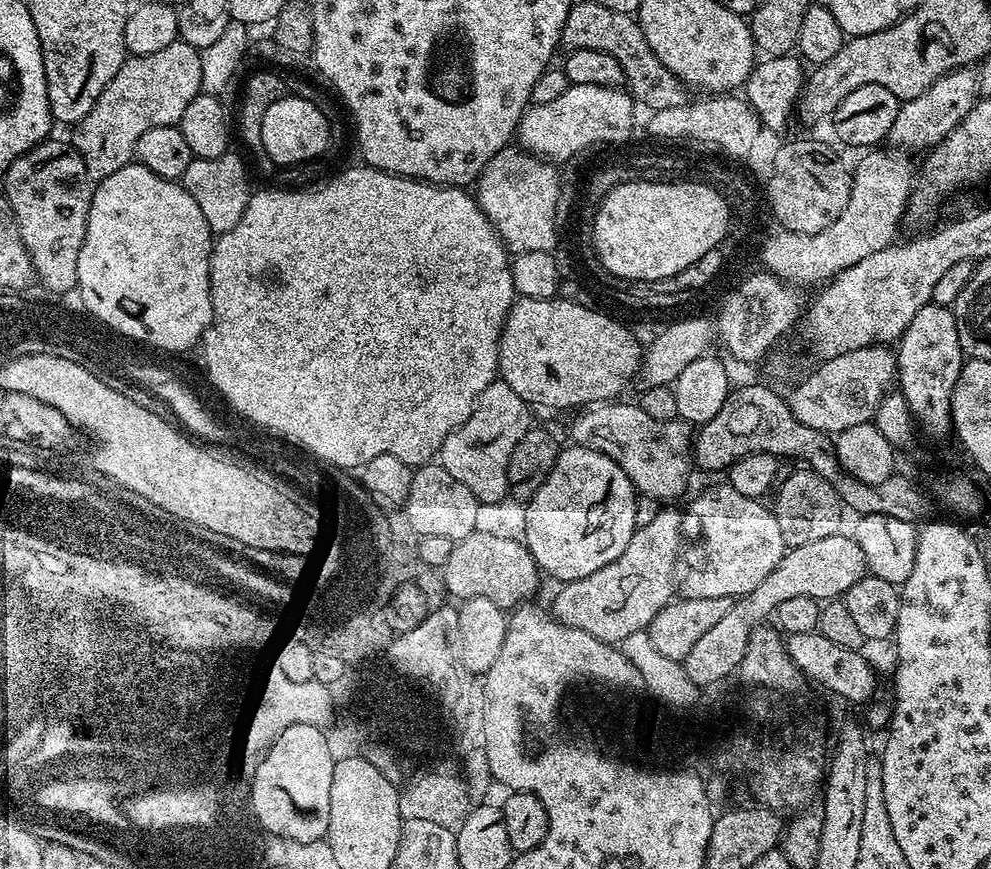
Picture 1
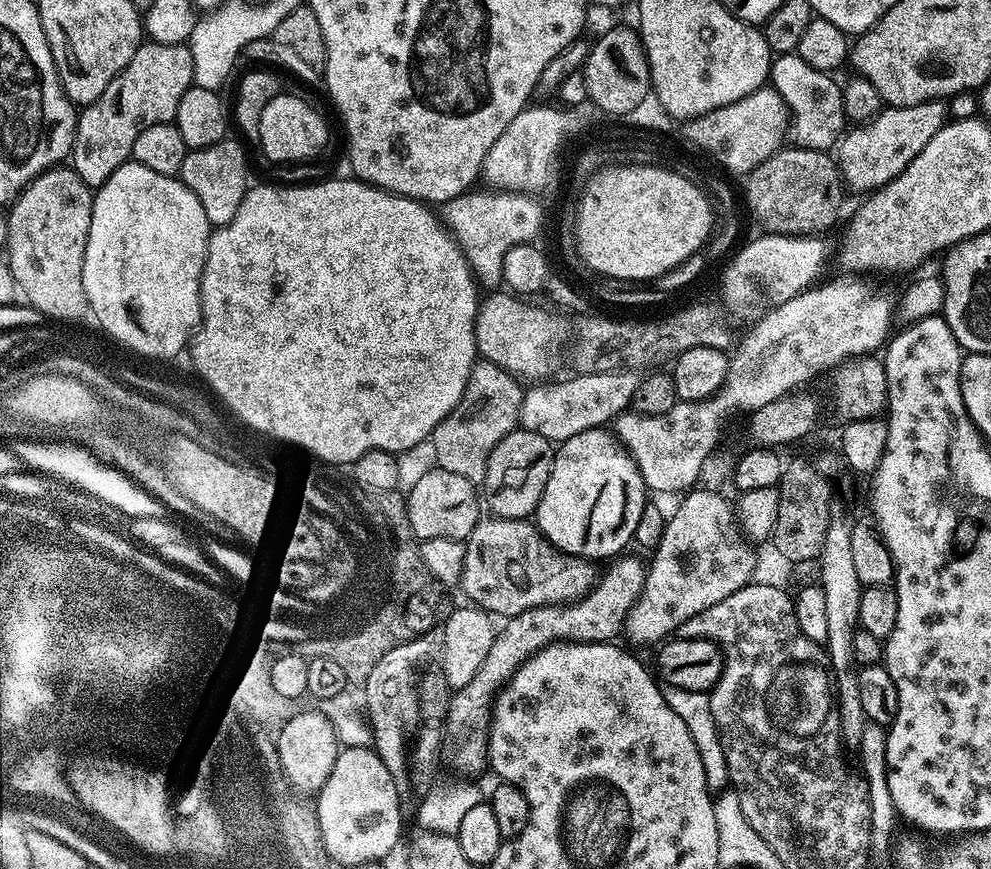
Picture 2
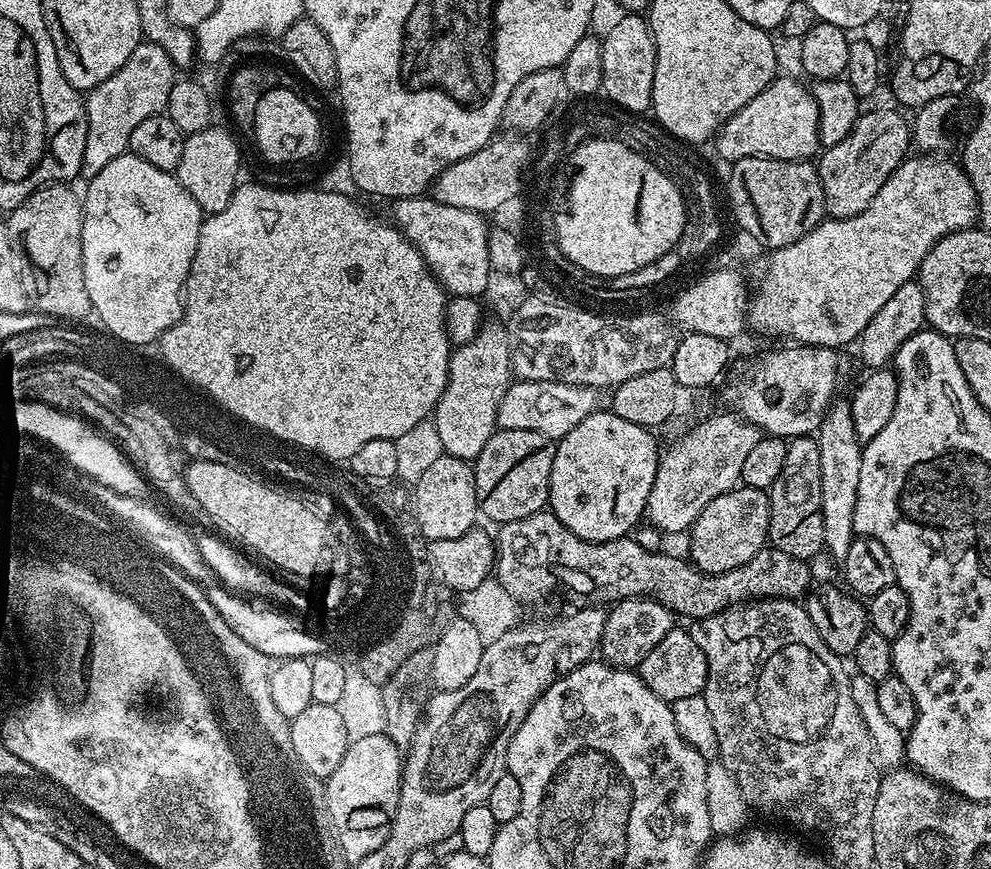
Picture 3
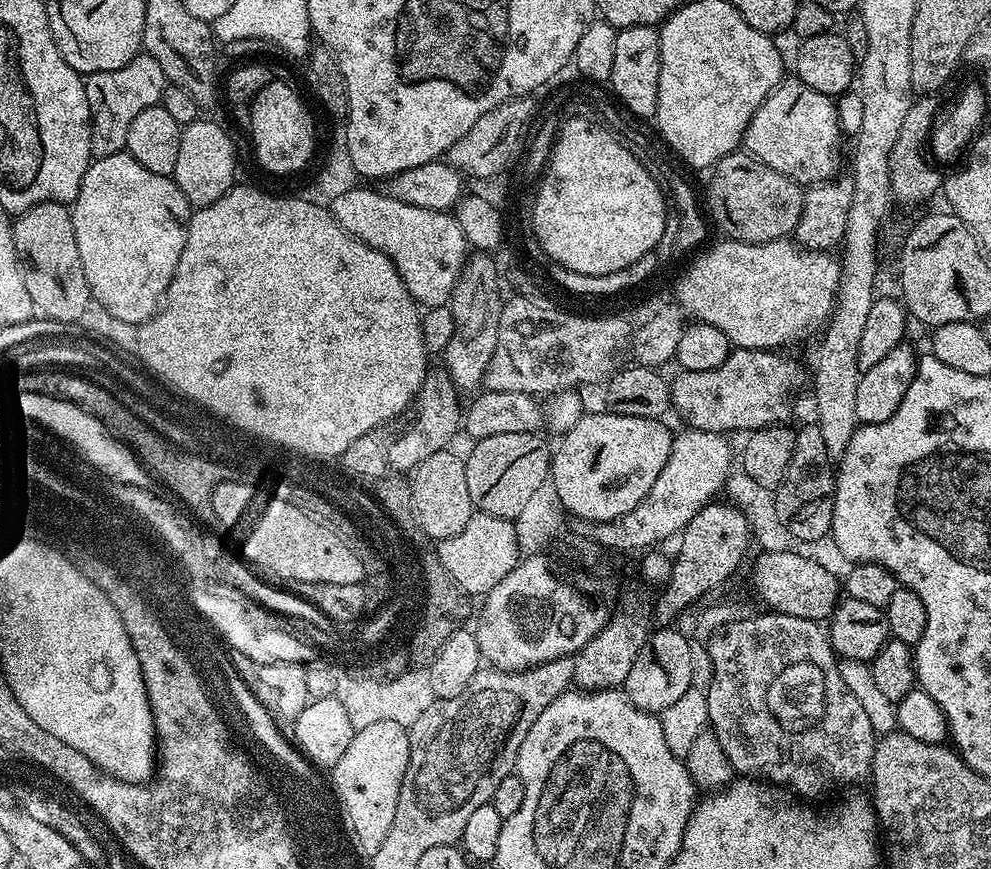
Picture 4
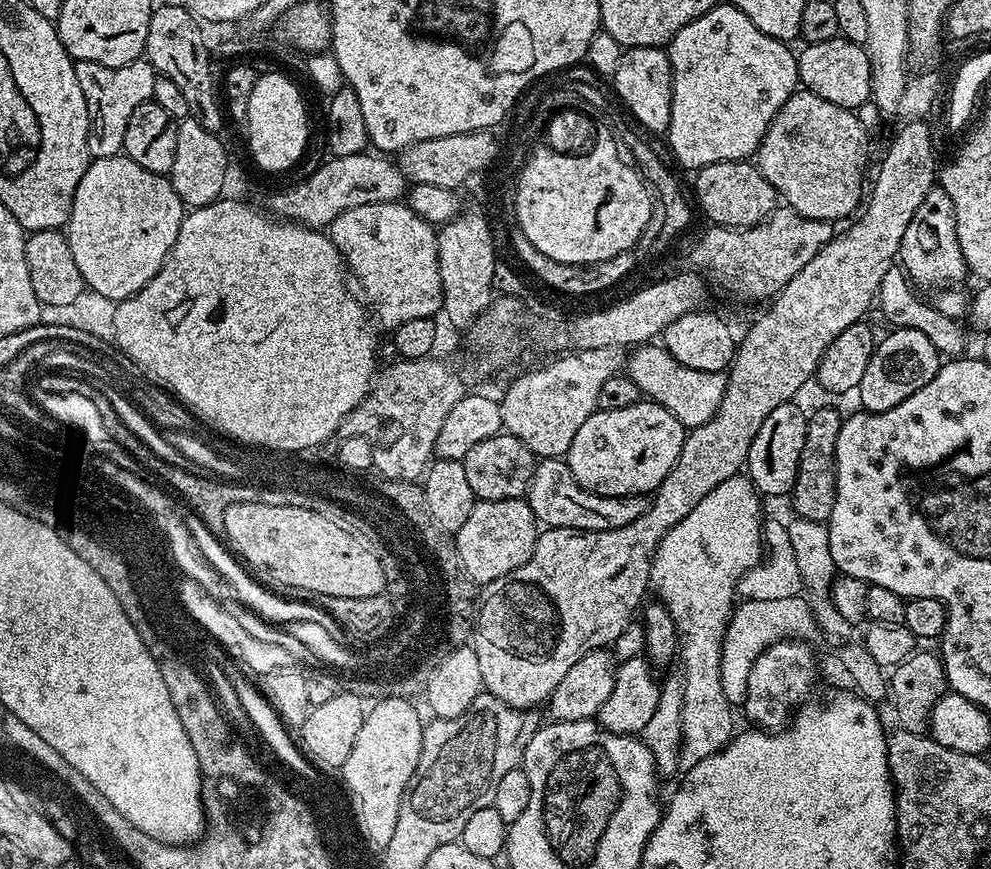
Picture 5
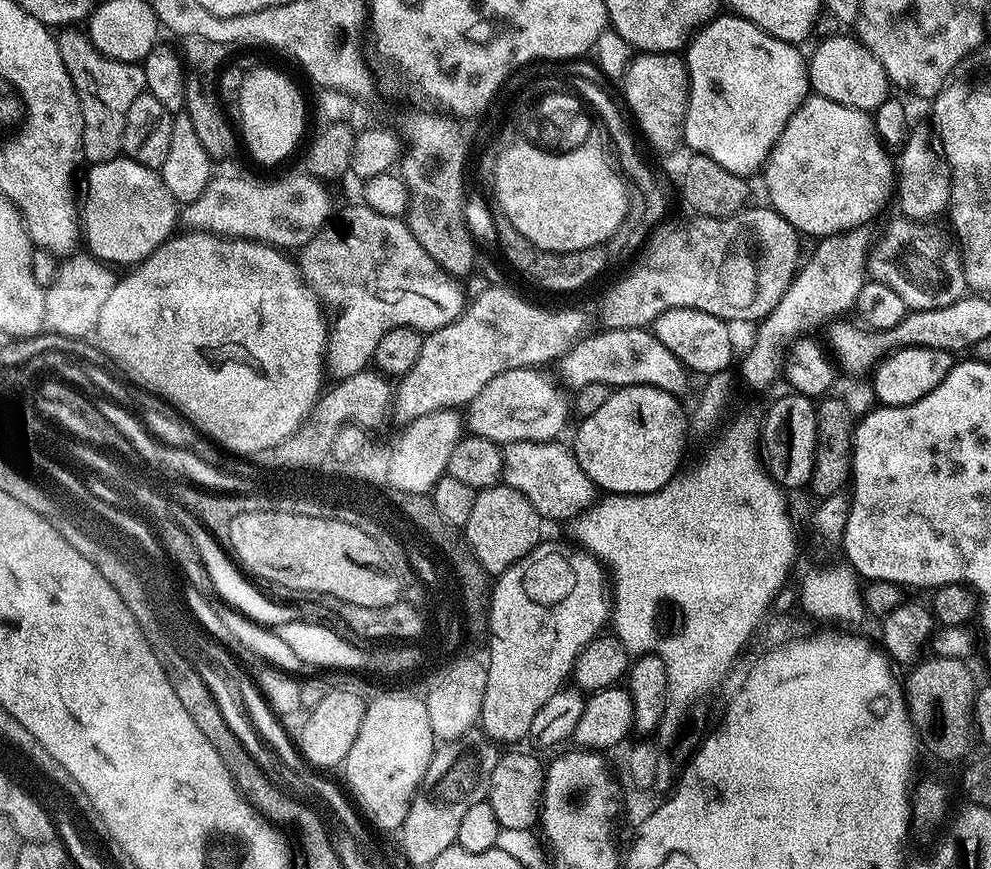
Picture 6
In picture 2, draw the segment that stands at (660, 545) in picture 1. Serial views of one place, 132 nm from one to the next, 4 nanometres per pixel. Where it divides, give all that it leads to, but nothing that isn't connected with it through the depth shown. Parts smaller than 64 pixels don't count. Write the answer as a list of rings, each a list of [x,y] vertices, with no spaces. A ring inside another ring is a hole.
[[[627,556],[613,559],[605,572],[603,569],[596,585],[581,600],[570,604],[527,608],[522,614],[507,617],[503,621],[504,628],[502,624],[497,631],[494,646],[490,646],[490,654],[486,654],[482,666],[478,666],[478,674],[474,674],[470,682],[466,682],[464,692],[452,704],[449,735],[460,764],[479,767],[487,761],[488,757],[484,755],[485,733],[488,719],[496,706],[496,697],[500,695],[501,688],[536,652],[557,642],[602,644],[615,641],[621,635],[628,611],[634,606],[644,585],[646,571],[645,561]]]

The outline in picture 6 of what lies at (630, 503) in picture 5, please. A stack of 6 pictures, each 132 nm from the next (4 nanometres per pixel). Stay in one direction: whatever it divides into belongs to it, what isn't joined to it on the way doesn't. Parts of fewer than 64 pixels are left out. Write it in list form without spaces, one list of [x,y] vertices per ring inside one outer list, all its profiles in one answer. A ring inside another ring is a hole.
[[[514,442],[503,449],[503,483],[518,490],[545,521],[575,521],[598,500],[598,489],[582,470],[575,451],[561,442]],[[597,495],[597,496],[596,496]]]

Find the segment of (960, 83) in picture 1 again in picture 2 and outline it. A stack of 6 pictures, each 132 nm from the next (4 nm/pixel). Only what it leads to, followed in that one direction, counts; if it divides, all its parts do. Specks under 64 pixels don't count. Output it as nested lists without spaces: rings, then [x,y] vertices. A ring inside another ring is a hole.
[[[944,100],[922,102],[918,106],[902,106],[901,108],[881,107],[880,113],[870,121],[860,122],[853,130],[845,131],[839,145],[838,167],[840,179],[849,189],[863,194],[871,194],[877,188],[894,179],[918,154],[922,154],[922,146],[938,134],[938,130],[949,119],[949,105]]]

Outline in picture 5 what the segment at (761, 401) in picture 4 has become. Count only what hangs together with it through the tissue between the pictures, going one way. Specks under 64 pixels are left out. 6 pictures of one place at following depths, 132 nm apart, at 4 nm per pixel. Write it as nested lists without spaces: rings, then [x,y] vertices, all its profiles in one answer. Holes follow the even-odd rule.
[[[656,342],[633,347],[627,353],[626,374],[647,399],[670,410],[670,414],[674,414],[674,418],[678,418],[678,422],[688,430],[702,426],[716,413],[728,385],[724,372],[690,370],[690,366],[682,366],[678,358],[674,358]]]

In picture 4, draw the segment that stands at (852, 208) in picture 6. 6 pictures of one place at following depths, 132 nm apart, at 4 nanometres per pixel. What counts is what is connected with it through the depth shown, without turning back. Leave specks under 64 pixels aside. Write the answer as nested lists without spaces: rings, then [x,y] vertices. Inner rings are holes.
[[[785,78],[762,102],[762,106],[758,106],[754,118],[750,118],[744,131],[742,148],[758,162],[770,166],[770,170],[786,174],[786,178],[796,181],[801,186],[815,186],[831,181],[837,175],[836,167],[840,164],[840,140],[842,141],[842,133],[836,100],[826,94],[818,94],[818,90],[810,90],[810,86],[806,86],[800,80]]]

